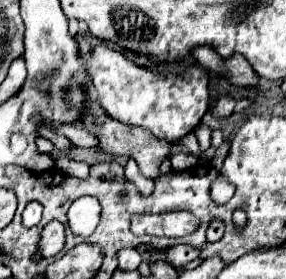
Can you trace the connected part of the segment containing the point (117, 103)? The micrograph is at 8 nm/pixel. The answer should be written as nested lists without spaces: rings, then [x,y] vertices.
[[[100,44],[88,62],[88,74],[94,82],[100,106],[118,122],[142,126],[156,138],[176,142],[190,134],[208,110],[208,74],[202,66],[190,66],[182,76],[160,76],[138,68],[124,54]]]

